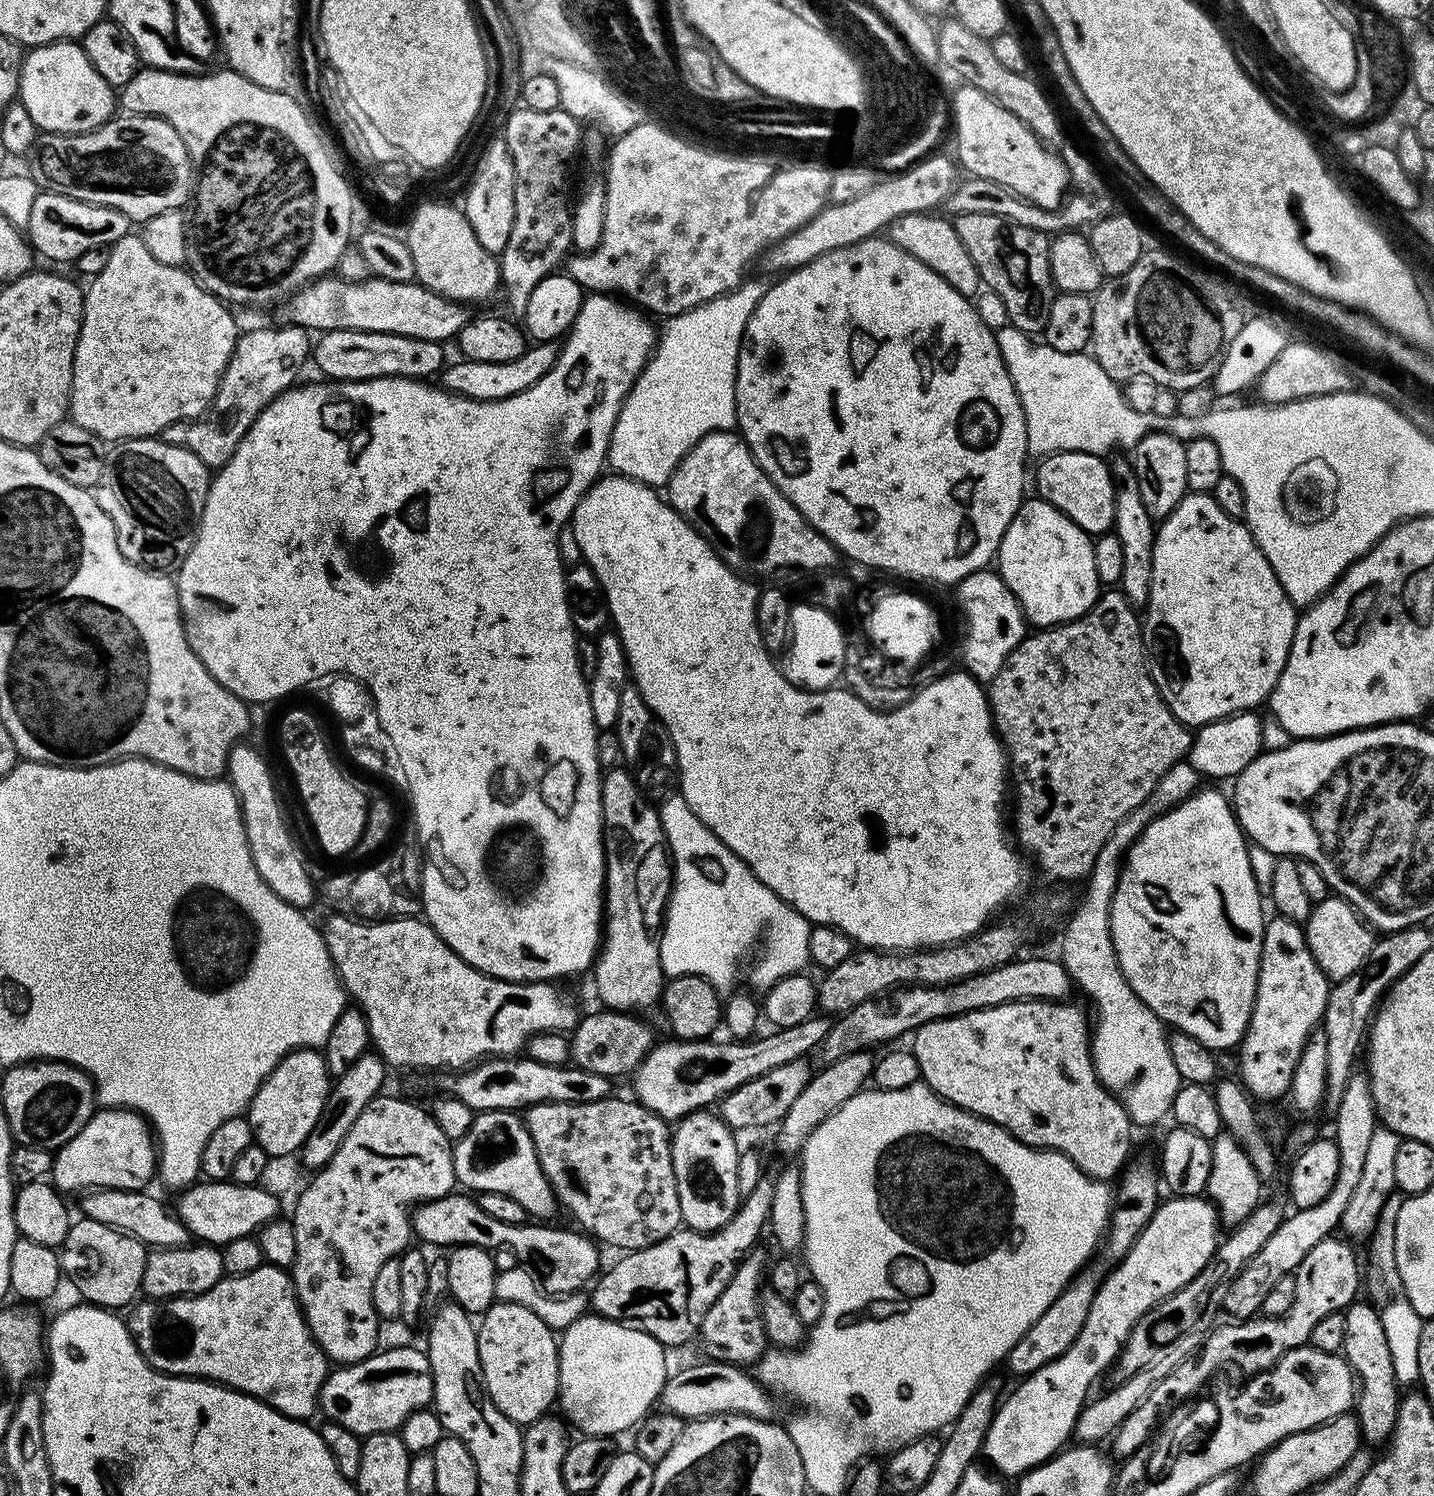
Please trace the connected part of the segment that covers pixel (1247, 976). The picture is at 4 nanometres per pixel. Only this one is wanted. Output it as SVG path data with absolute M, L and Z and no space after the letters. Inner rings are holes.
M1206 788L1197 790L1188 800L1182 801L1168 812L1163 812L1162 815L1151 820L1142 830L1139 838L1129 846L1110 906L1110 938L1114 942L1114 954L1118 958L1118 966L1126 982L1130 982L1134 994L1138 994L1138 998L1142 998L1142 1002L1150 1006L1150 1010L1154 1010L1156 1017L1175 1031L1190 1034L1190 1038L1198 1038L1198 1042L1202 1042L1208 1048L1213 1050L1231 1048L1232 1050L1239 1045L1246 1026L1250 1022L1254 994L1258 986L1258 966L1262 954L1266 915L1264 916L1264 908L1260 905L1262 897L1252 873L1253 857L1250 852L1248 856L1250 844L1240 827L1240 821L1236 818L1229 797L1225 793L1223 796L1212 788Z

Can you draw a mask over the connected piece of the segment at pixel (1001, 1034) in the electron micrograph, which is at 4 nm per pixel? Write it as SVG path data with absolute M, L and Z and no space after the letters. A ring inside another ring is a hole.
M1015 1000L1009 1004L990 1006L982 1010L967 1012L961 1016L947 1016L941 1020L926 1022L916 1029L911 1037L911 1040L913 1040L912 1044L910 1043L910 1051L914 1054L914 1058L918 1058L921 1081L930 1085L943 1100L948 1100L959 1108L965 1108L967 1112L972 1112L983 1120L994 1122L999 1128L1004 1128L1011 1136L1018 1138L1032 1148L1061 1152L1066 1158L1070 1158L1074 1162L1074 1166L1078 1166L1078 1170L1082 1170L1087 1176L1092 1177L1094 1180L1108 1182L1111 1181L1111 1176L1117 1175L1116 1177L1119 1177L1122 1169L1129 1163L1129 1161L1127 1162L1128 1151L1132 1148L1134 1125L1119 1100L1100 1083L1096 1068L1092 1064L1089 1013L1087 1016L1078 1005L1072 1003L1054 1000Z

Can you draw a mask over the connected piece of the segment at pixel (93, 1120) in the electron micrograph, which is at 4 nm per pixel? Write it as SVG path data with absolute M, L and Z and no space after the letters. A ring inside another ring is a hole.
M105 1108L93 1112L91 1118L66 1142L61 1148L55 1149L52 1158L51 1183L61 1193L83 1193L85 1190L99 1188L117 1188L120 1191L144 1190L148 1183L154 1180L158 1172L158 1145L154 1139L154 1133L147 1120L139 1112L133 1112L131 1108Z

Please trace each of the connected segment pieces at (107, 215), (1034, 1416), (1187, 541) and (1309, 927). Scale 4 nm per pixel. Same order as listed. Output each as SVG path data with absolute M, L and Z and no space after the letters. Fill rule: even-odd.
M49 190L37 191L34 207L30 209L27 239L33 249L48 260L75 262L80 255L100 245L113 245L129 235L130 221L126 214L106 206L90 205Z
M1203 1195L1172 1196L1157 1207L1156 1213L1150 1218L1142 1234L1138 1234L1132 1249L1113 1267L1116 1269L1113 1272L1109 1271L1104 1281L1100 1283L1100 1288L1094 1294L1094 1302L1090 1306L1090 1314L1086 1314L1086 1326L1082 1326L1082 1334L1074 1338L1070 1350L1063 1352L1054 1362L1023 1377L1017 1383L1020 1385L1005 1400L1003 1397L999 1401L994 1418L990 1422L990 1430L986 1430L982 1456L983 1459L989 1460L987 1463L1001 1477L1019 1478L1032 1468L1046 1463L1069 1443L1073 1437L1076 1419L1089 1399L1088 1391L1091 1390L1092 1383L1104 1371L1107 1373L1109 1368L1115 1365L1138 1320L1156 1304L1182 1290L1207 1263L1211 1262L1218 1245L1216 1228L1218 1229L1216 1207Z
M1189 492L1178 502L1178 506L1165 520L1159 521L1154 542L1154 574L1150 582L1150 598L1146 605L1146 611L1142 616L1144 630L1144 650L1148 658L1148 667L1170 710L1183 724L1189 726L1201 726L1214 723L1216 720L1226 719L1239 712L1250 712L1259 709L1259 704L1271 697L1274 686L1286 666L1286 658L1290 654L1290 646L1294 642L1294 630L1298 615L1297 605L1292 603L1291 598L1282 588L1282 582L1278 582L1278 574L1266 562L1266 554L1254 542L1247 524L1243 520L1230 518L1218 502L1207 492Z
M1328 894L1325 900L1317 899L1312 905L1312 913L1303 925L1304 937L1314 954L1314 962L1335 982L1350 978L1366 962L1374 943L1373 929L1361 920L1359 914L1341 896Z

